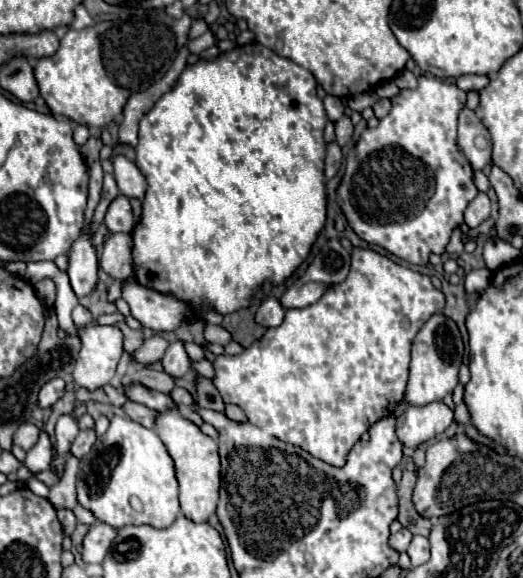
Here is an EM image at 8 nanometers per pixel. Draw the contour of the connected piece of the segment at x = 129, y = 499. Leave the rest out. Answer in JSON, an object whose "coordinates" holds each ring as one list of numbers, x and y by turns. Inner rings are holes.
{"coordinates":[[113,416,107,432,97,438,95,446,83,456,79,462,79,472,77,472,77,502,93,512,93,516,103,522,117,528,123,526,155,526,155,528,167,528,175,518,181,514,179,500,177,500,177,480,175,480,175,468,173,460,157,436,155,430,149,430,137,422,133,422,127,416]]}

